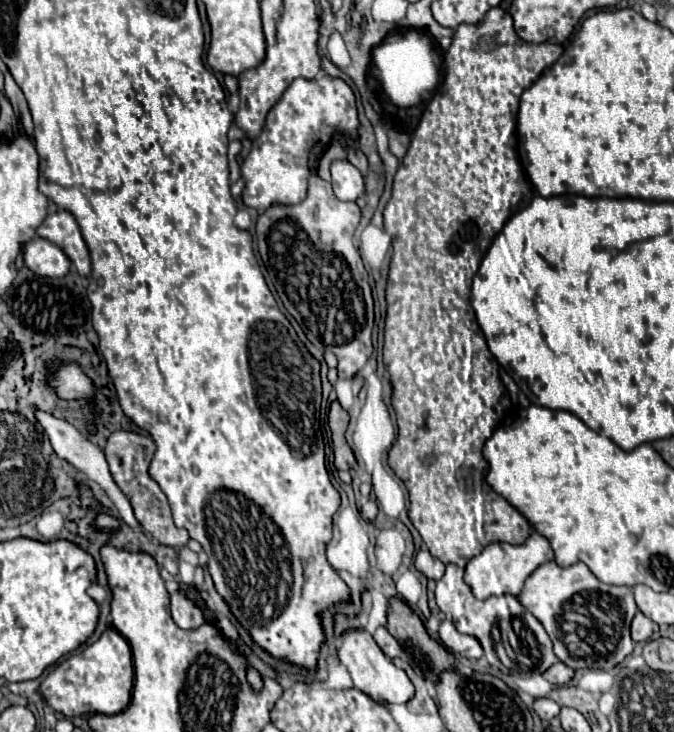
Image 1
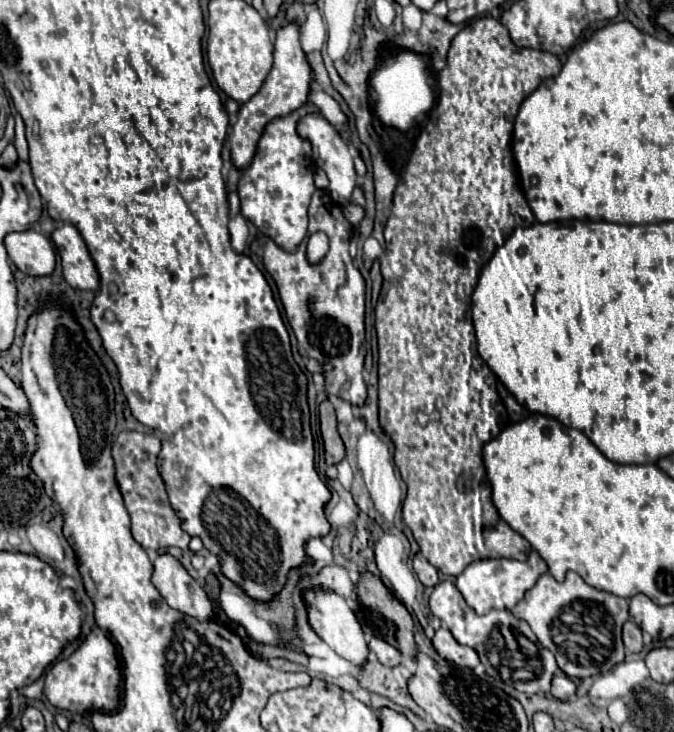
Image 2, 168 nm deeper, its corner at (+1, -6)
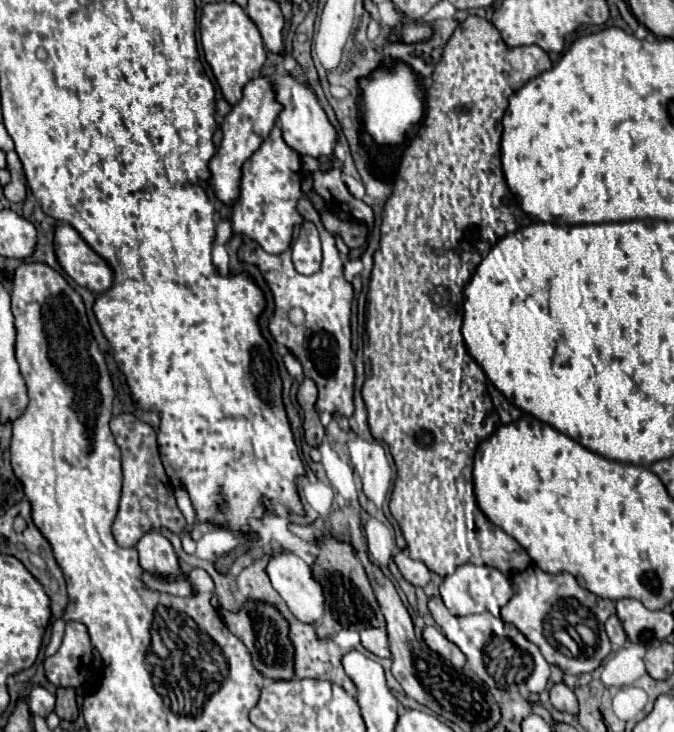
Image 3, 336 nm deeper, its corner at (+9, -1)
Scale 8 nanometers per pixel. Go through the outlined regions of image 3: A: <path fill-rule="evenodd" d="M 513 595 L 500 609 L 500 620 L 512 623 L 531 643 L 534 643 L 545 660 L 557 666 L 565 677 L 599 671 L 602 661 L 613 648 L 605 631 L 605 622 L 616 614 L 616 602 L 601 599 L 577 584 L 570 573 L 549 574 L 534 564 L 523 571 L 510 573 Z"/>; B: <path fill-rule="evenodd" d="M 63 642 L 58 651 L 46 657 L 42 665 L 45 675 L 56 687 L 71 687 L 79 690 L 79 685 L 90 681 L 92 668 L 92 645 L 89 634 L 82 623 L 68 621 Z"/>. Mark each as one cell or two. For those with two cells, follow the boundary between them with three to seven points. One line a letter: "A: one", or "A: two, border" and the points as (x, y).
A: one
B: one

